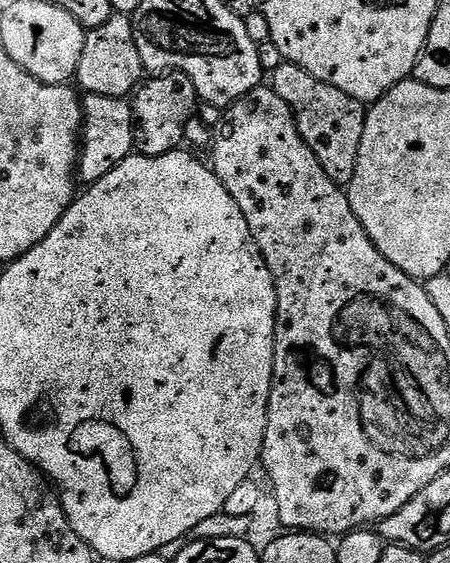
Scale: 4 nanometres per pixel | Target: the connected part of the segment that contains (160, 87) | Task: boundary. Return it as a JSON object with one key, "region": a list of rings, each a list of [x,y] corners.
{"region":[[[162,72],[150,76],[139,85],[129,99],[130,110],[134,113],[134,149],[144,156],[164,156],[183,145],[182,137],[186,134],[186,125],[194,114],[194,105],[199,105],[198,93],[194,91],[192,80],[177,72]]]}

